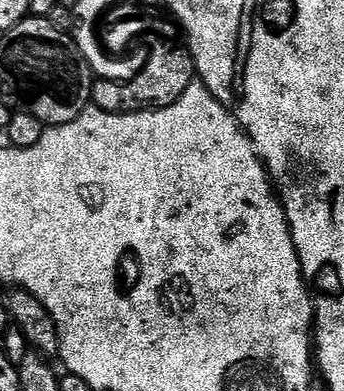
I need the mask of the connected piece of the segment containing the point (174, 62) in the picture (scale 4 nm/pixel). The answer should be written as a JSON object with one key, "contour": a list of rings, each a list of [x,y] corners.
{"contour":[[[160,47],[155,55],[149,58],[145,67],[123,82],[96,78],[91,84],[91,103],[94,110],[122,115],[128,111],[155,111],[159,107],[168,107],[177,102],[181,93],[189,89],[187,81],[196,82],[191,74],[190,59],[175,48]]]}

